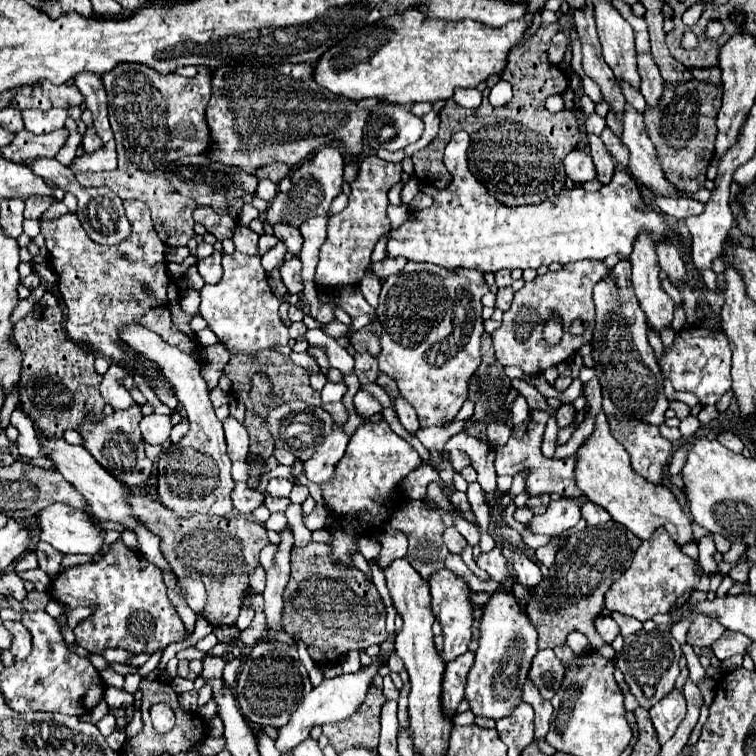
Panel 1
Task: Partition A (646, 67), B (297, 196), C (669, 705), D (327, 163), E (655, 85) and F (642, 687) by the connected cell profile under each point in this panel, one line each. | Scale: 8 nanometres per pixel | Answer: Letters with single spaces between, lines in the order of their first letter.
A E
B D
C
F

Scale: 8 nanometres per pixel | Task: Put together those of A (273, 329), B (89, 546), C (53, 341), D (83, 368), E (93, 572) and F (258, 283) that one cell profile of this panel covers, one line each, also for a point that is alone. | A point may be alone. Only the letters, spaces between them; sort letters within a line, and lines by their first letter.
A F
B
C D
E

